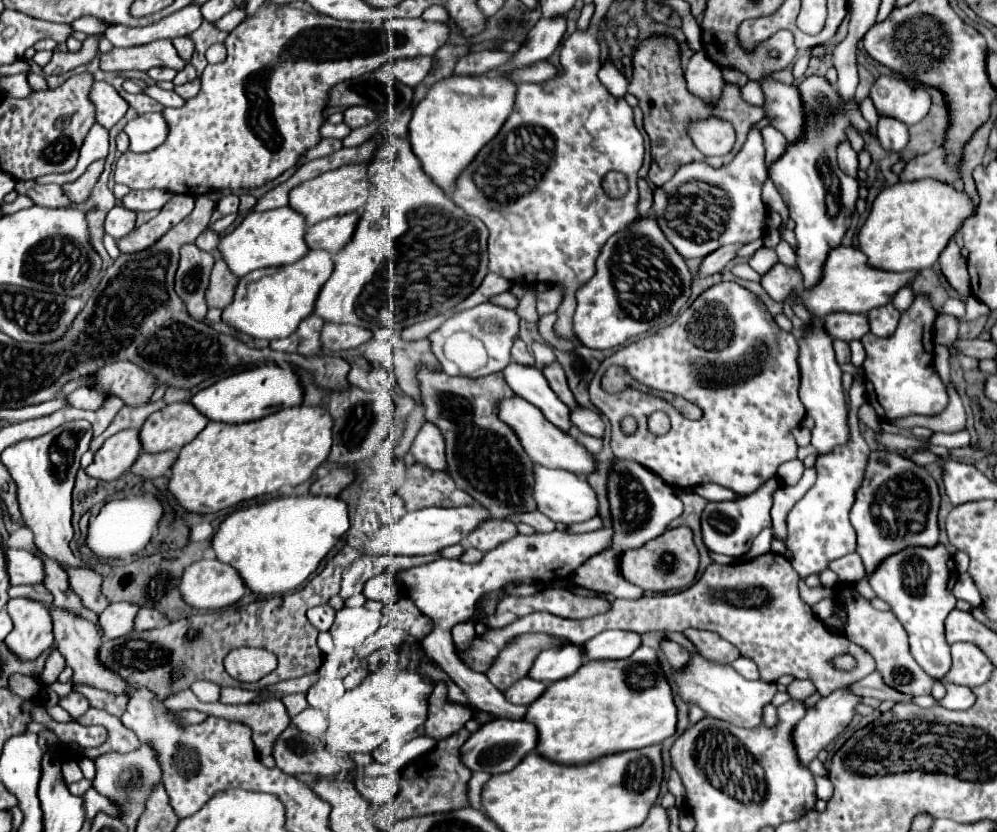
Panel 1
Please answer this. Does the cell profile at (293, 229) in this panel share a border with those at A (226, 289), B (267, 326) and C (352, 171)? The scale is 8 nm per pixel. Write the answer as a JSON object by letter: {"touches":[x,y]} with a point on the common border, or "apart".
{"A":{"touches":[229,268]},"B":{"touches":[275,266]},"C":{"touches":[300,213]}}

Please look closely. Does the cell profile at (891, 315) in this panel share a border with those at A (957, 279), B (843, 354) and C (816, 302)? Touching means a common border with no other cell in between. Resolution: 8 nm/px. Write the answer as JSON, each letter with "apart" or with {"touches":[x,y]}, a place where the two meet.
{"A":"apart","B":"apart","C":{"touches":[879,306]}}

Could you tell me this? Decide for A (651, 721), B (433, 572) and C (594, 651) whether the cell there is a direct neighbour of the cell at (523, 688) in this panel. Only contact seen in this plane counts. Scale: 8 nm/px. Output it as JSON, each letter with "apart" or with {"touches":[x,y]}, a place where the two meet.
{"A":{"touches":[539,696]},"B":{"touches":[512,701]},"C":"apart"}

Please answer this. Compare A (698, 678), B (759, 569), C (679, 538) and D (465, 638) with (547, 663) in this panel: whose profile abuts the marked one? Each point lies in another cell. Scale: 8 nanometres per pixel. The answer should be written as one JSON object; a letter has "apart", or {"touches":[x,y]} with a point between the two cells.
{"A":"apart","B":{"touches":[573,642]},"C":"apart","D":"apart"}

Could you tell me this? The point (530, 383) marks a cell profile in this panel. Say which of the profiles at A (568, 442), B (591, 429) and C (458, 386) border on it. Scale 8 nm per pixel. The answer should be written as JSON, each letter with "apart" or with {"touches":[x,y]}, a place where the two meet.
{"A":{"touches":[541,412]},"B":{"touches":[570,417]},"C":{"touches":[506,383]}}

